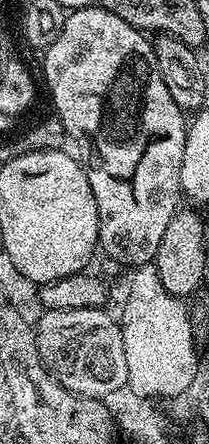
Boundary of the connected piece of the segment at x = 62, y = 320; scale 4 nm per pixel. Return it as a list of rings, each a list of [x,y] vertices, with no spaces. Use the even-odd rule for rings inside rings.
[[[85,308],[85,309],[44,309],[38,318],[37,324],[35,320],[35,351],[39,357],[40,363],[44,365],[50,376],[76,396],[92,396],[94,398],[109,398],[112,392],[117,392],[128,385],[128,368],[126,359],[124,358],[123,346],[121,345],[121,326],[116,319],[109,320],[108,311],[105,308]]]

